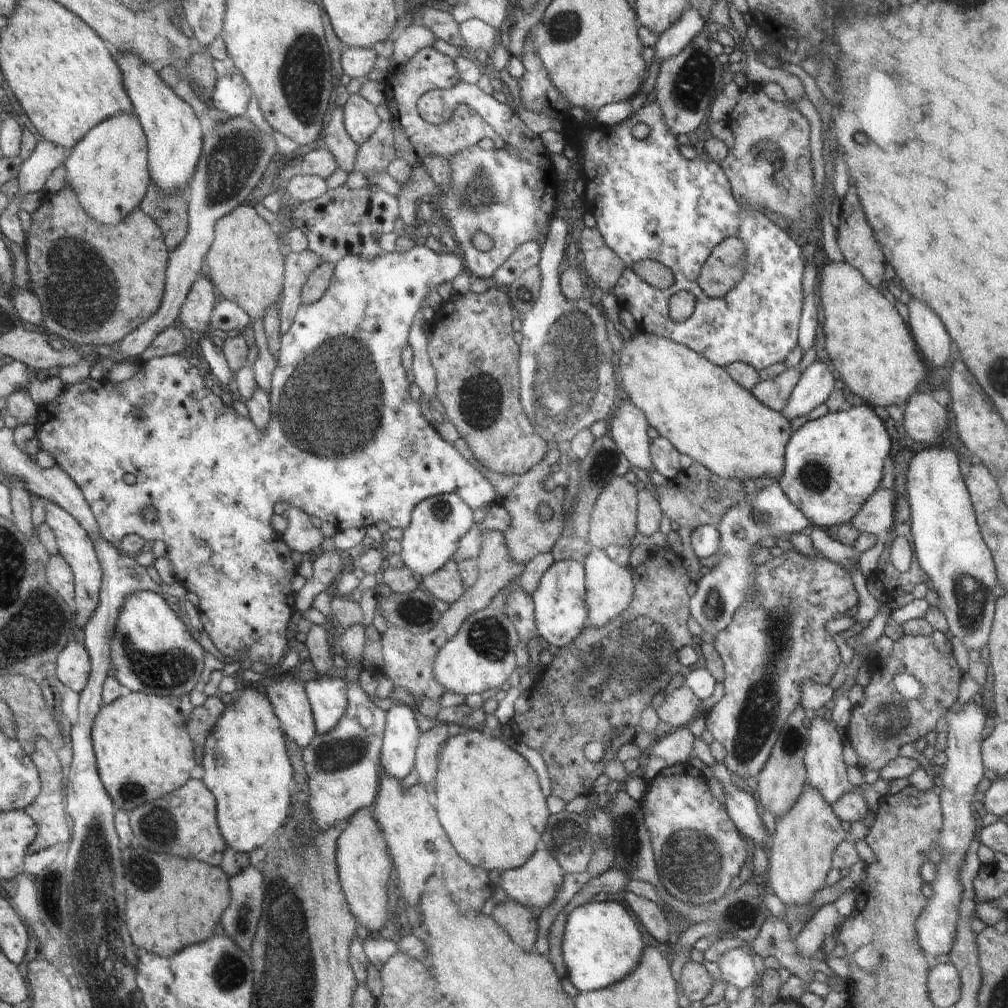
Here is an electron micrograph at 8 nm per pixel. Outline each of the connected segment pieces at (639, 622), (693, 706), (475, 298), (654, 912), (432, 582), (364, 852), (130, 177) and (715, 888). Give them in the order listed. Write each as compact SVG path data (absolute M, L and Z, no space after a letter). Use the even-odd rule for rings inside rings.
M662 548L654 552L650 558L646 558L645 562L633 562L630 565L631 577L634 579L634 600L630 604L630 608L620 613L615 621L604 625L603 627L596 628L588 626L584 628L583 632L579 634L570 644L565 647L560 647L558 654L554 658L546 670L535 679L529 689L529 699L531 700L530 709L524 713L515 713L509 725L511 726L511 737L519 744L526 744L534 748L542 755L552 787L551 794L558 796L560 800L568 803L576 796L585 796L596 794L596 786L600 786L600 778L604 778L604 774L608 774L608 770L612 770L612 762L620 758L620 750L624 750L624 746L632 746L634 738L640 738L640 726L643 722L643 714L651 702L656 702L656 694L664 694L664 690L668 690L668 686L672 686L672 682L676 682L676 678L680 678L680 674L686 676L692 669L704 669L705 660L700 651L700 644L697 644L696 634L692 634L692 613L691 613L691 600L692 600L692 582L697 583L697 578L692 578L686 572L684 563L682 563L682 556L672 548ZM614 730L620 731L618 738L612 738ZM592 742L601 742L605 748L604 758L600 762L592 762L592 758L588 758L588 746L592 746Z
M686 684L676 688L663 701L662 706L658 709L657 715L662 722L670 724L673 730L684 727L688 724L696 710L698 710L698 696L690 692Z
M490 283L484 293L470 291L464 296L455 293L448 301L437 301L436 315L432 320L434 333L427 346L436 373L436 396L444 405L444 417L454 424L459 437L467 442L470 452L481 465L507 475L521 475L538 466L550 447L549 442L535 431L520 398L520 342L516 342L518 316L506 289L496 288Z
M634 893L624 894L624 900L629 909L640 919L644 928L660 944L668 942L672 932L665 912L653 900Z
M450 560L436 573L419 579L420 585L434 598L444 600L451 605L463 596L462 592L466 592L466 586L462 586L461 574L458 574L458 571L456 561Z
M368 807L350 818L337 842L336 862L340 882L352 914L359 918L363 934L378 934L386 922L386 912L389 912L388 882L392 876L392 860L388 849L387 840L384 840L377 820L370 816Z
M122 113L102 121L88 133L88 136L76 145L67 160L67 182L76 189L84 208L104 224L120 224L127 216L140 208L148 191L154 184L151 173L151 150L147 130L138 113Z
M689 762L663 768L649 783L641 800L643 821L649 830L657 873L664 888L678 900L693 905L717 901L729 890L735 876L748 866L750 840L726 814L726 808L706 792L706 778Z

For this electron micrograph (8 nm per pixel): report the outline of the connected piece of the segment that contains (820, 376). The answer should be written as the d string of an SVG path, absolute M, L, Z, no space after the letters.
M816 360L800 375L781 413L788 421L806 416L828 400L835 383L827 364Z

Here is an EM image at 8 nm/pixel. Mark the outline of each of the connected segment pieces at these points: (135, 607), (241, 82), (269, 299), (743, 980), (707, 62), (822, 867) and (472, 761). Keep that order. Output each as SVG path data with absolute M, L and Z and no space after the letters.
M139 590L131 594L124 603L118 602L121 610L116 632L111 644L113 674L132 692L140 691L149 695L183 697L201 687L200 678L206 670L206 650L198 641L197 634L188 630L182 618L170 607L163 594L153 590Z
M240 72L227 74L218 81L213 94L213 104L220 113L228 117L242 117L251 95L251 86Z
M241 204L216 225L216 240L207 256L207 270L220 297L236 301L254 322L263 319L283 293L286 263L280 245L278 236L248 204Z
M741 947L724 951L717 962L721 979L734 984L741 991L746 987L754 987L758 979L751 950Z
M708 24L705 25L704 30L682 53L660 65L655 83L656 101L654 103L661 110L668 132L676 137L680 134L690 134L700 126L708 106L713 104L724 86L722 65L710 49L712 29Z
M804 785L797 801L775 820L773 845L768 853L766 871L768 889L780 898L786 907L805 905L812 894L824 886L834 849L846 841L848 832L840 825L841 819L831 804L813 786Z
M468 729L460 732L458 735L448 738L445 748L438 756L437 773L433 780L434 800L436 801L436 810L439 811L439 821L443 825L444 830L448 830L448 838L452 838L452 842L456 842L456 850L460 850L460 854L464 854L464 858L468 858L468 862L472 862L472 866L480 866L484 870L506 870L522 866L530 860L532 854L541 849L542 833L546 830L548 816L552 816L552 806L548 806L548 790L544 790L544 778L540 778L540 770L536 770L536 766L528 763L528 758L520 755L520 750L516 750L516 746L509 746L508 742L485 734L476 729Z

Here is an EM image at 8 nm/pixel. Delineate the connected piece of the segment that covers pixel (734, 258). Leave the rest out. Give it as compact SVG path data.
M738 237L719 242L702 270L700 284L712 298L724 296L738 285L747 272L747 246Z

